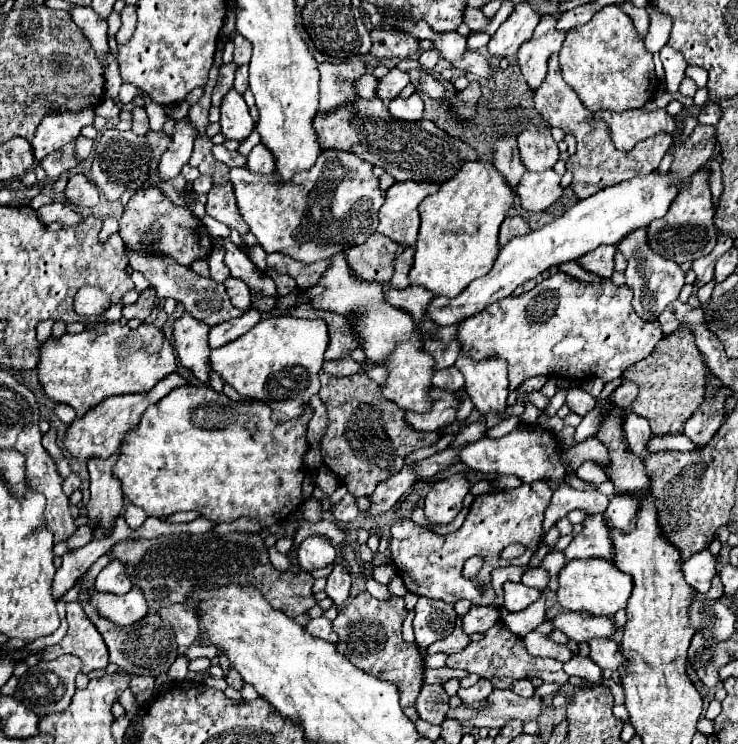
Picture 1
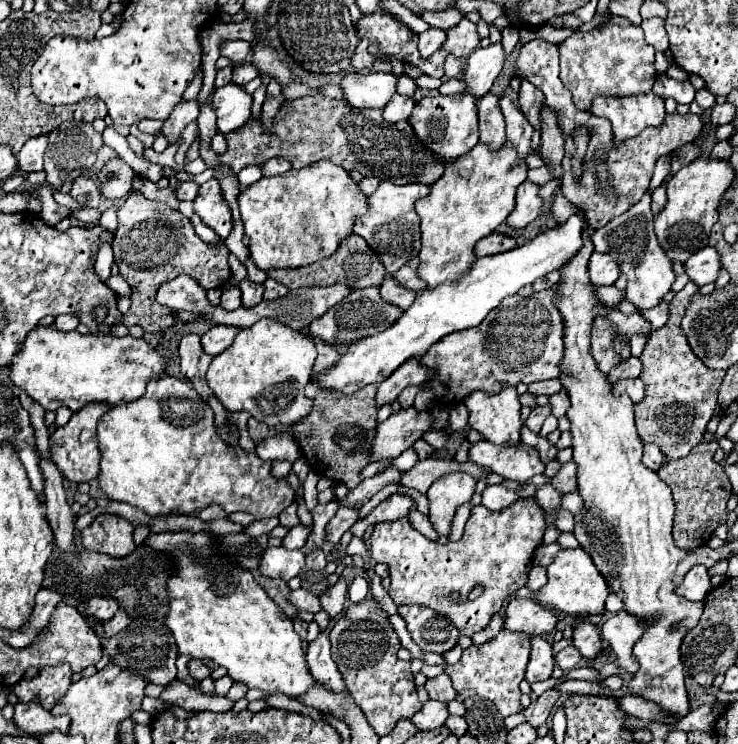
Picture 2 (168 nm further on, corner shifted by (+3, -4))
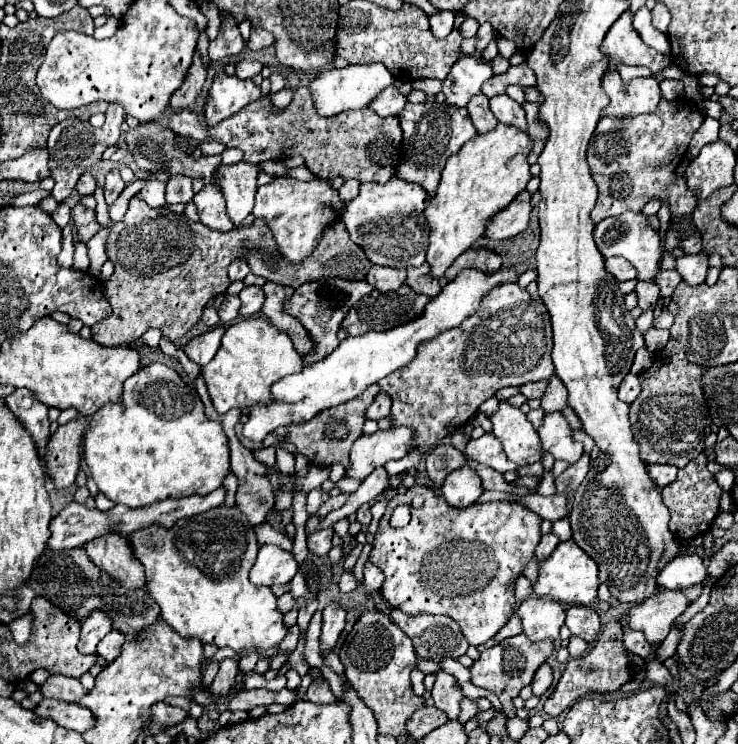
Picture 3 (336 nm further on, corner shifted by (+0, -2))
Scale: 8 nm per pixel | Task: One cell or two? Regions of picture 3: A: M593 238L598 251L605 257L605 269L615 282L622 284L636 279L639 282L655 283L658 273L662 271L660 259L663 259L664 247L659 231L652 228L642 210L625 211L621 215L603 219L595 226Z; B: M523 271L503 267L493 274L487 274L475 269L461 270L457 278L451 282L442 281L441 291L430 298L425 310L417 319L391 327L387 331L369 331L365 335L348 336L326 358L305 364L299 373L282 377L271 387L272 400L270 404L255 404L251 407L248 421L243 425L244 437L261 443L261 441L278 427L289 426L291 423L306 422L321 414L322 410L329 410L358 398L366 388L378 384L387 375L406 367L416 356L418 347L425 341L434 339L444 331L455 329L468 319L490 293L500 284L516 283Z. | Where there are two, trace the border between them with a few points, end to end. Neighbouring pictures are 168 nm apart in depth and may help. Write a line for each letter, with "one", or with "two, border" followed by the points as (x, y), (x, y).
A: two, border (605, 258), (613, 255), (625, 258), (635, 270), (636, 278)
B: one

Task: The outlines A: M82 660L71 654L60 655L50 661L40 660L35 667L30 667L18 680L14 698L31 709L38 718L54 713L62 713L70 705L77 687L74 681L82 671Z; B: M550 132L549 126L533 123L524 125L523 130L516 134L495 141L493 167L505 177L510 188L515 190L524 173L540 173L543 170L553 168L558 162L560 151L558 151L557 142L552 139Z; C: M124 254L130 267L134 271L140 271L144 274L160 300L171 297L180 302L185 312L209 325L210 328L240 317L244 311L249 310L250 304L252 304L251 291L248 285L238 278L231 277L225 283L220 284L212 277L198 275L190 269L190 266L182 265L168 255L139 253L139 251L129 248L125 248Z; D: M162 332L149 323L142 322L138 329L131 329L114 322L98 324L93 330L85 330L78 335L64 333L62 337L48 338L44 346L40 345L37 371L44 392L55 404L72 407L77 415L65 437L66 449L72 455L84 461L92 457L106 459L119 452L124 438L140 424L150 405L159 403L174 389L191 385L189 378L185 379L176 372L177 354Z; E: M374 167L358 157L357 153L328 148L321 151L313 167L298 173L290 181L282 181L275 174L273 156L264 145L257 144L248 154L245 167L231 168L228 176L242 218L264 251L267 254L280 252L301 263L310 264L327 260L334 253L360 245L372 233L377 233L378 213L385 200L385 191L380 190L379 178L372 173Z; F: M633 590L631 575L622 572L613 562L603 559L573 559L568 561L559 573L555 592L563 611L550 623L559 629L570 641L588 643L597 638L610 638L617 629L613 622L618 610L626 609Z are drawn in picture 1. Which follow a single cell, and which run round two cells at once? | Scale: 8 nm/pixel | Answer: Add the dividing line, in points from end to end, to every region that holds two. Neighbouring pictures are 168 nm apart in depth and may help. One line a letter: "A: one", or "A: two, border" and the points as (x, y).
A: one
B: two, border (516, 134), (516, 144), (520, 160), (527, 171)
C: two, border (222, 284), (225, 286), (229, 300), (243, 311)
D: two, border (175, 372), (163, 376), (148, 391), (110, 396), (77, 418)
E: two, border (245, 165), (249, 170), (260, 175), (274, 174)
F: two, border (563, 611), (584, 611), (612, 618)

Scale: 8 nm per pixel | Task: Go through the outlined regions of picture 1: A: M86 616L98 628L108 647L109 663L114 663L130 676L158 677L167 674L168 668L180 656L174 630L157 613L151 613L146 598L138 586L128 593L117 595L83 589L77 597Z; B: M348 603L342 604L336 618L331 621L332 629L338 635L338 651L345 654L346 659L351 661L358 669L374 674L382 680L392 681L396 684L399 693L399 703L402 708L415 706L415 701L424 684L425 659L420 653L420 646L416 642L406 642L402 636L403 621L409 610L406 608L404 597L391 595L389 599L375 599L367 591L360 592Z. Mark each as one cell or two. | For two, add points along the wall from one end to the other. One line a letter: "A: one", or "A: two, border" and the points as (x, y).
A: two, border (90, 589), (88, 602), (94, 610), (118, 625), (132, 624), (149, 611)
B: one

